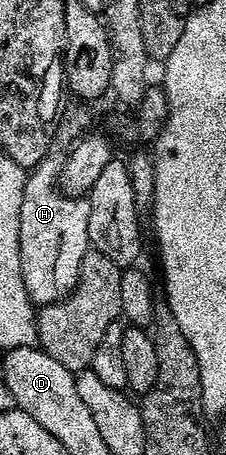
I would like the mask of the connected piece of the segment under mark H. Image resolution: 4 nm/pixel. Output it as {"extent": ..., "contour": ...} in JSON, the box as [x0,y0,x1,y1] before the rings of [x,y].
{"extent":[20,152,91,307],"contour":[[[51,152],[41,158],[37,166],[25,175],[23,200],[20,203],[20,272],[24,288],[35,307],[51,306],[64,300],[73,292],[78,283],[78,273],[87,250],[91,249],[88,236],[88,212],[90,200],[86,196],[67,196],[58,188],[58,173],[62,167],[63,155]]]}

